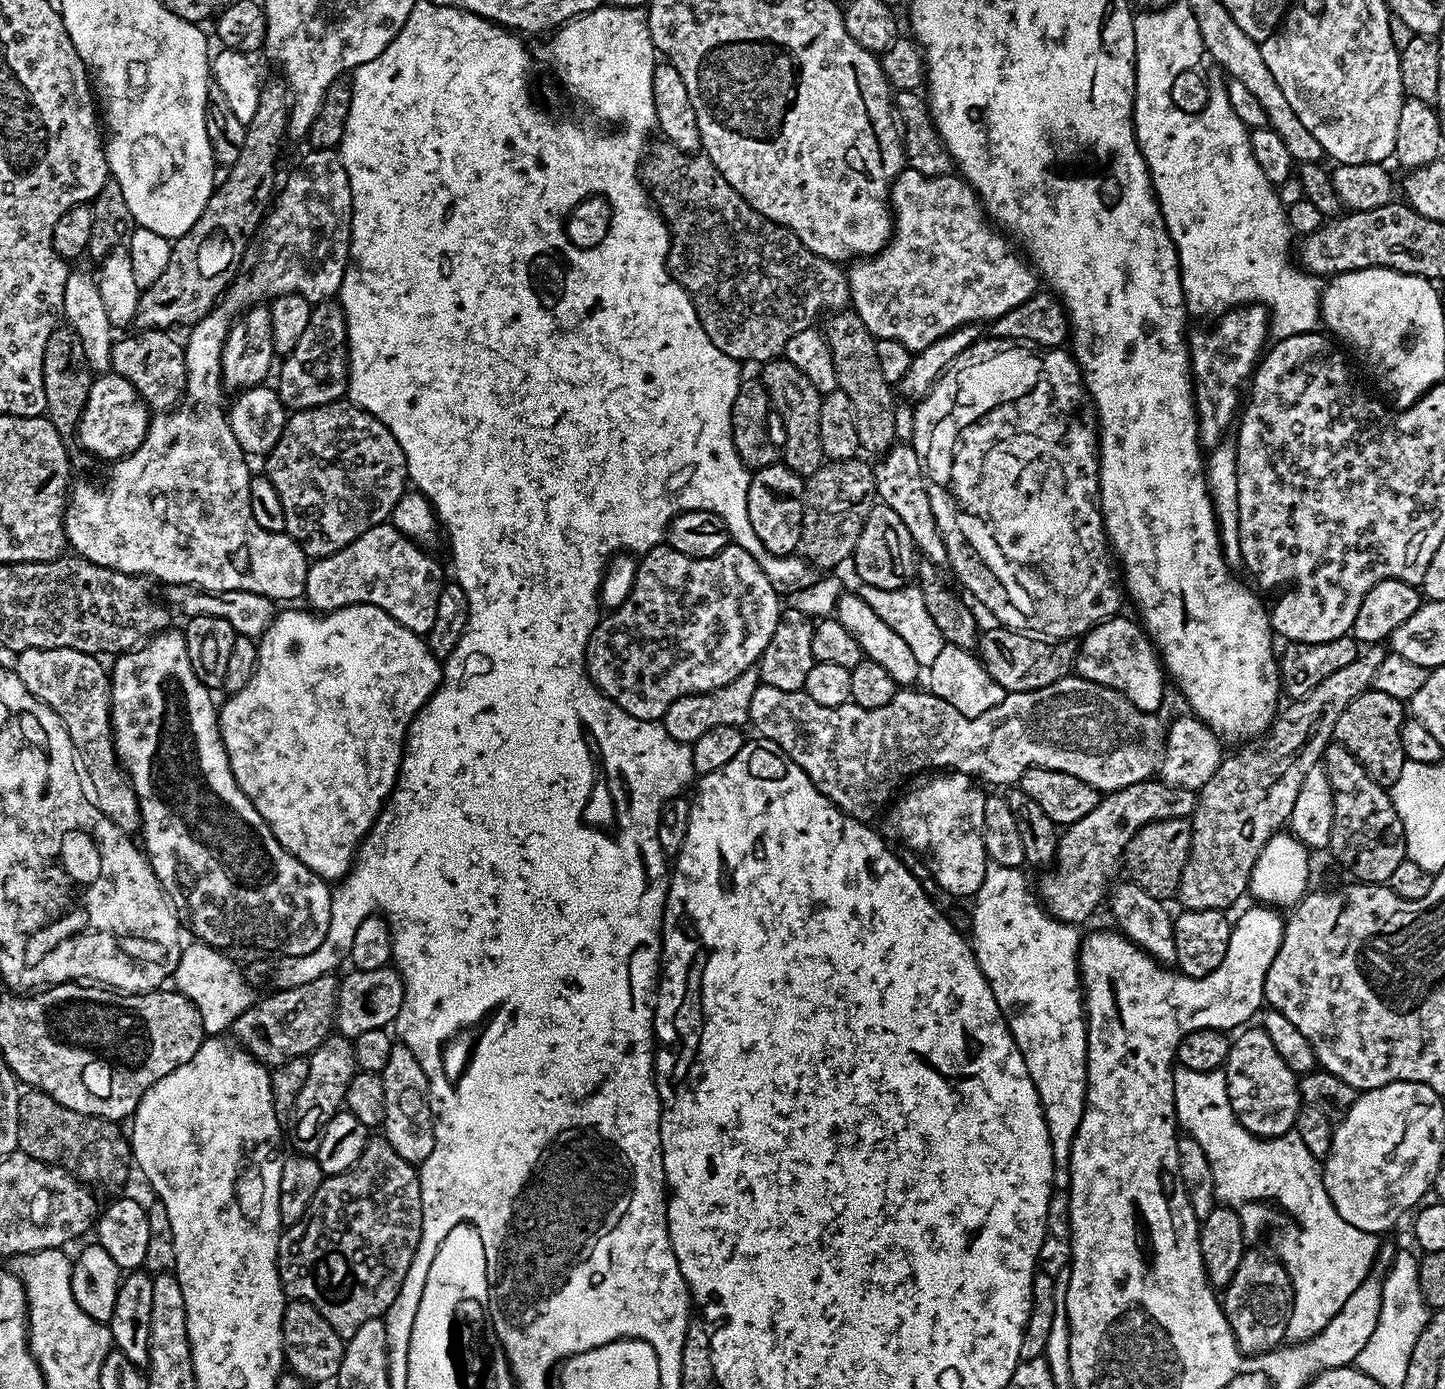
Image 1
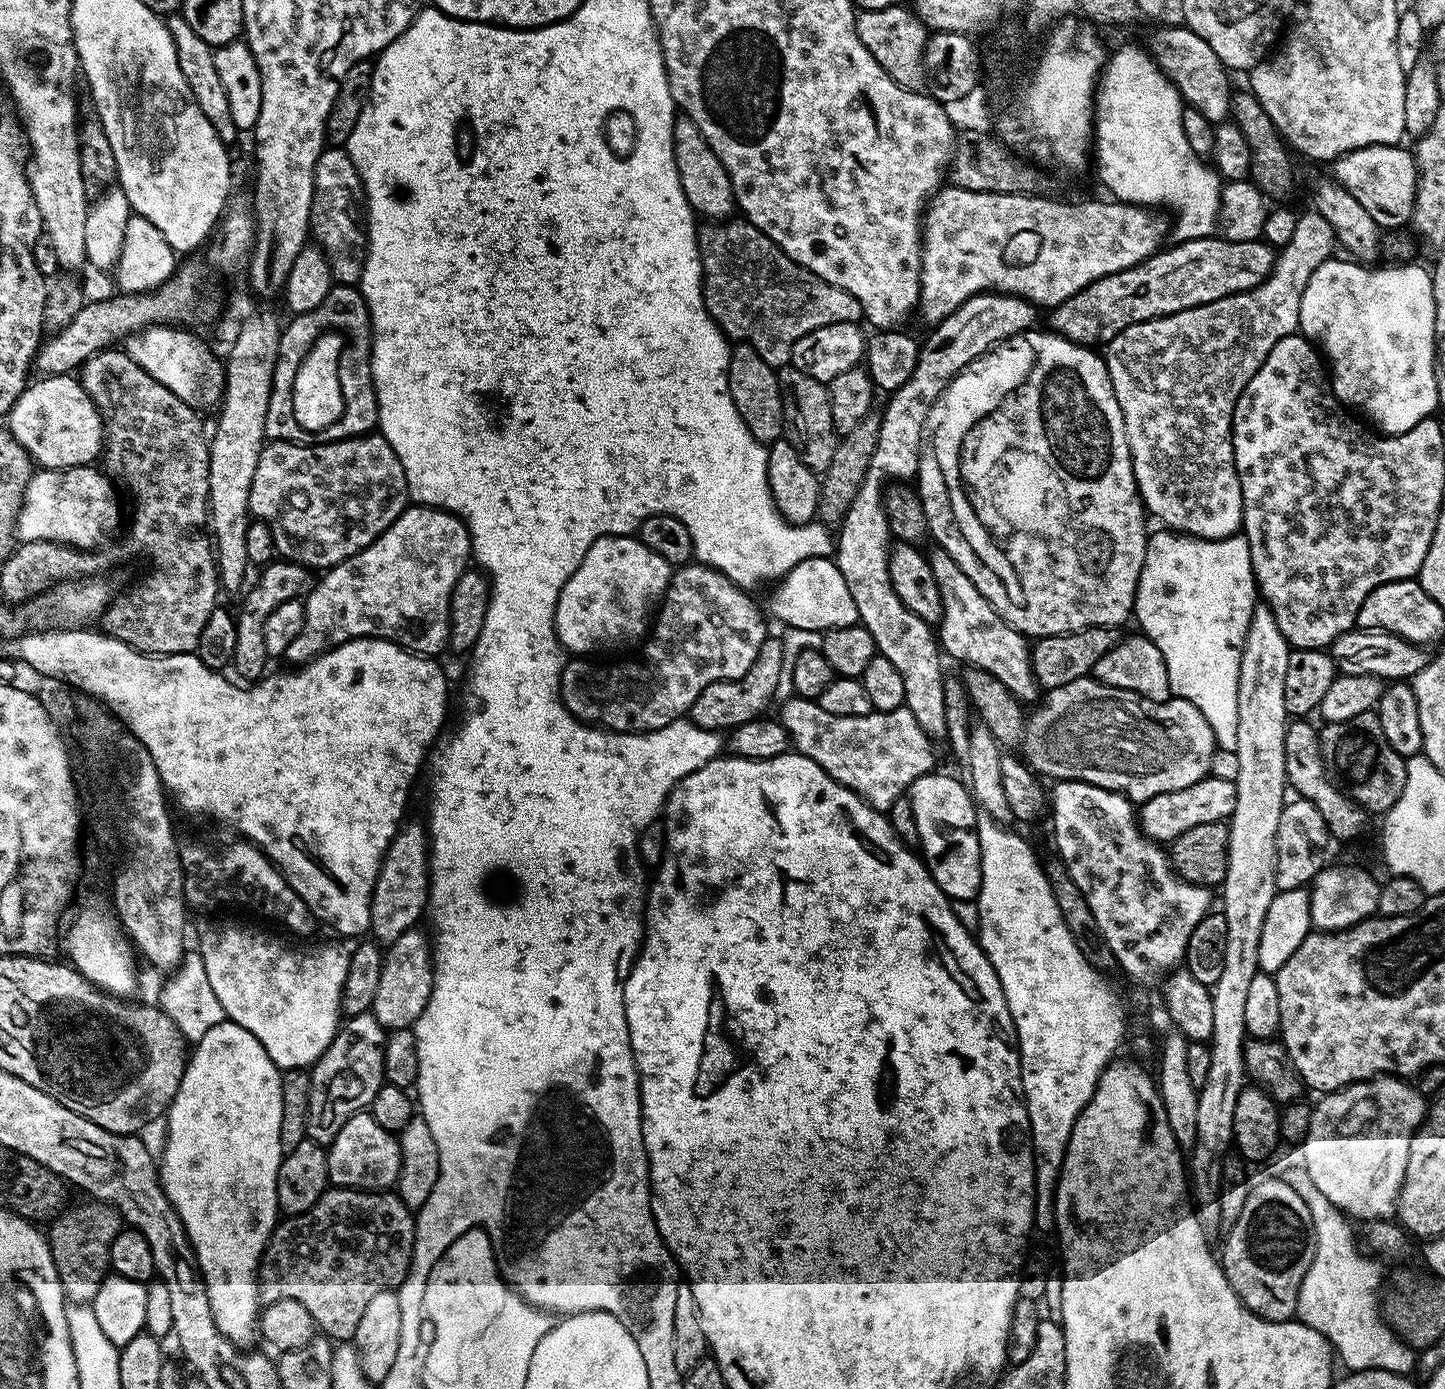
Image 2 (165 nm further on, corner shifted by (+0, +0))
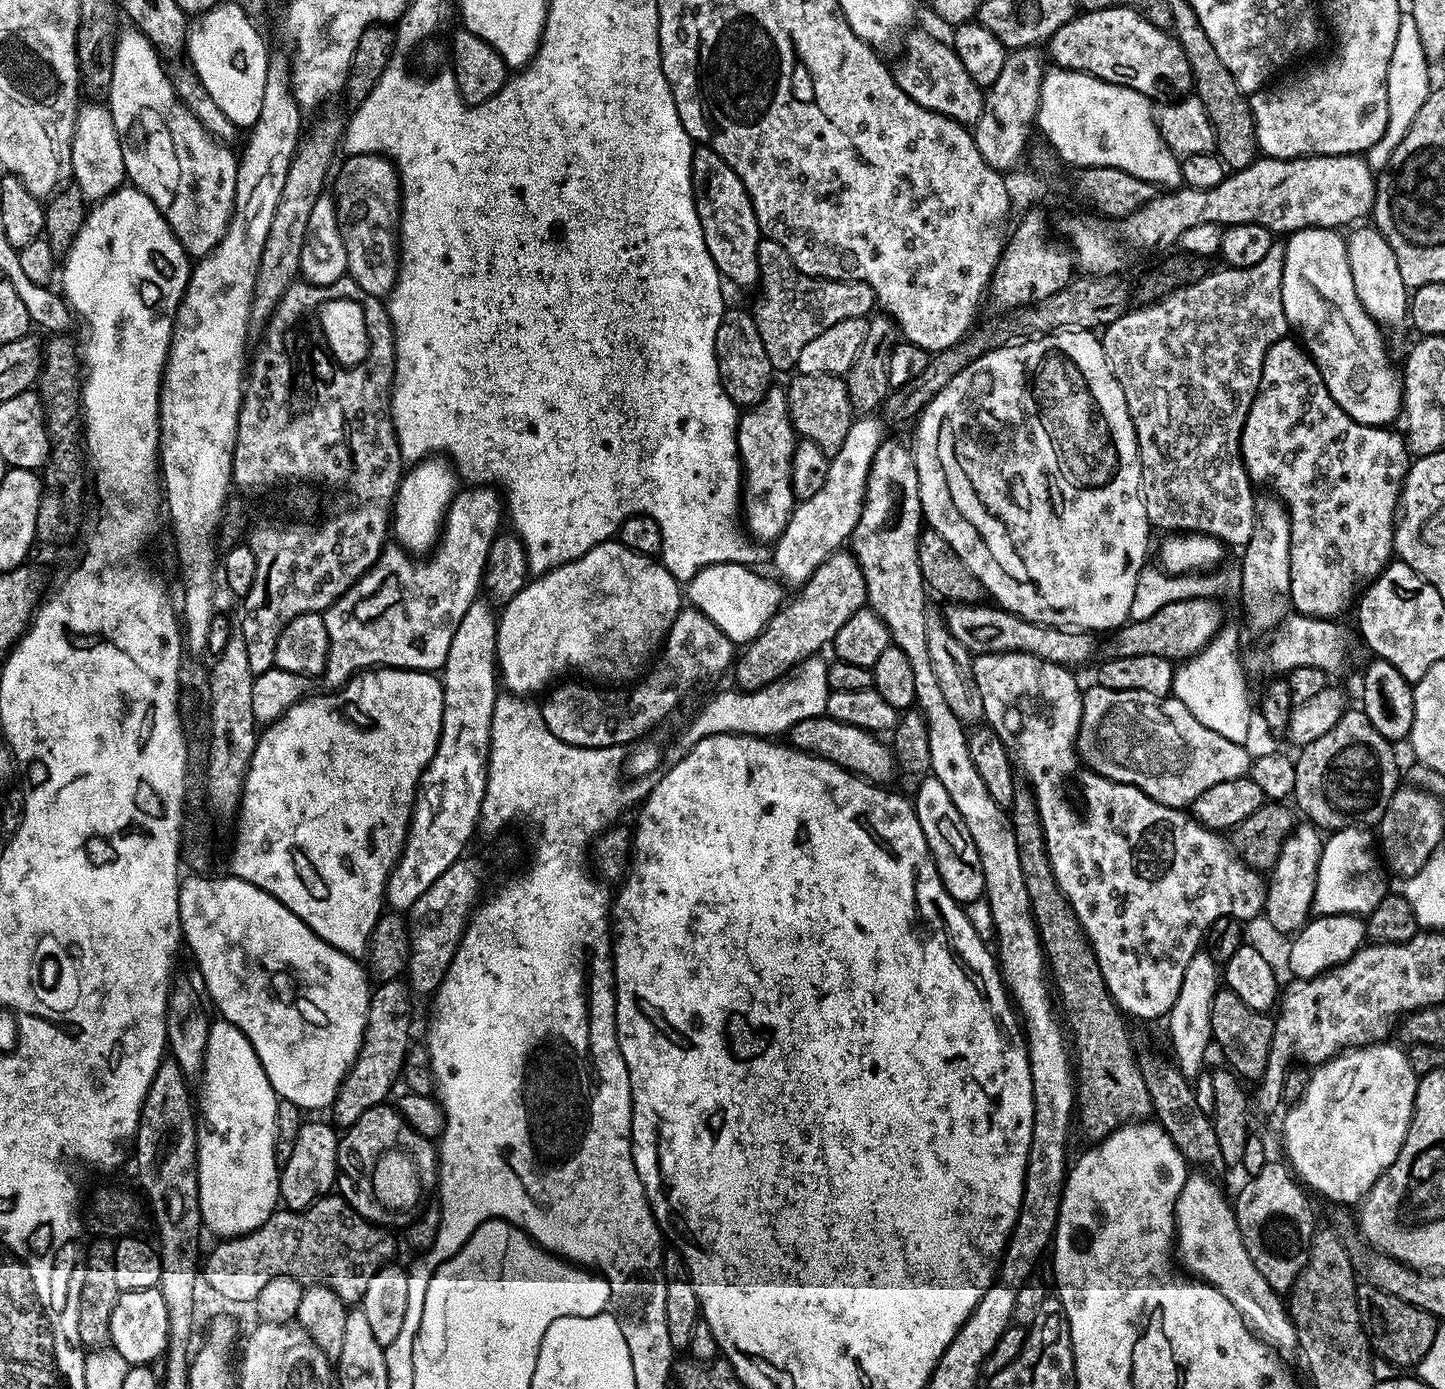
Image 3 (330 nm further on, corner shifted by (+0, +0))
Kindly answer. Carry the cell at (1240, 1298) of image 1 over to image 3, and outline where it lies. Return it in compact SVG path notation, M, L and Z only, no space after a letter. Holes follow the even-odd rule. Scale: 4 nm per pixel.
M1266 1162L1262 1170L1258 1170L1258 1174L1247 1182L1249 1184L1237 1194L1236 1200L1234 1196L1242 1246L1246 1246L1250 1262L1254 1262L1258 1274L1266 1278L1272 1289L1287 1294L1302 1274L1308 1261L1308 1252L1312 1249L1312 1208L1304 1197L1305 1189L1298 1183L1287 1163Z

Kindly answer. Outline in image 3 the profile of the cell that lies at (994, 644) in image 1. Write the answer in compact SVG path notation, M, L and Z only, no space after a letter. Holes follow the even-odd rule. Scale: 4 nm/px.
M1212 598L1179 600L1162 606L1162 610L1154 610L1150 618L1129 619L1128 623L1115 629L1111 637L1113 638L1111 655L1122 658L1153 656L1173 662L1189 660L1199 654L1220 633L1220 629L1225 627L1224 612L1216 603L1217 601Z

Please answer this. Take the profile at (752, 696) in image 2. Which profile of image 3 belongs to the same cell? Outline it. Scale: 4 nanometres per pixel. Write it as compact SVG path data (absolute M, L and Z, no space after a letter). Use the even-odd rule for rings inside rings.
M848 550L834 552L824 564L818 566L816 572L797 592L800 593L793 600L791 597L780 605L780 609L770 618L758 638L743 649L744 657L735 661L737 689L757 692L781 674L803 665L809 656L824 650L820 648L827 649L838 630L842 630L846 618L850 618L850 614L854 614L859 608L865 607L868 598L866 578L862 578L858 562Z

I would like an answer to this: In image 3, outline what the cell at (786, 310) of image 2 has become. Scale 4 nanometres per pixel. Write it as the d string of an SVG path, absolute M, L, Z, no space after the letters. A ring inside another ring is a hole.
M761 239L758 266L760 297L756 300L754 315L758 334L762 334L766 354L777 373L791 373L806 342L818 338L822 330L830 330L834 322L842 322L846 318L871 317L877 307L874 290L865 280L822 280L808 276L794 266L790 254L786 254L783 246L773 240Z

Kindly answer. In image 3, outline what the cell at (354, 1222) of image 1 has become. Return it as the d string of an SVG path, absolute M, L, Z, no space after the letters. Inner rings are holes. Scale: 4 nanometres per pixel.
M329 1194L321 1196L316 1203L310 1205L309 1208L303 1210L277 1210L273 1212L271 1218L262 1226L258 1226L258 1230L247 1232L245 1236L233 1236L231 1238L224 1238L219 1241L220 1245L213 1250L212 1253L207 1253L206 1259L202 1264L202 1280L209 1284L218 1295L224 1300L229 1300L232 1304L248 1304L251 1305L258 1298L258 1290L262 1290L262 1286L266 1286L266 1282L270 1282L270 1278L275 1276L294 1276L301 1282L319 1282L325 1284L330 1290L334 1290L334 1294L338 1294L338 1298L342 1298L344 1303L349 1306L356 1306L364 1299L364 1291L370 1282L370 1278L377 1272L378 1269L383 1268L385 1264L393 1259L392 1256L396 1252L396 1244L392 1241L392 1236L381 1225L372 1223L371 1220L359 1216L353 1208L351 1208L339 1194Z

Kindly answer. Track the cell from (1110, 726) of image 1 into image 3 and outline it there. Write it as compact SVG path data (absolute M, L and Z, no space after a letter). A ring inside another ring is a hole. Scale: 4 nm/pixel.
M1099 682L1093 688L1085 687L1084 713L1080 719L1080 733L1076 739L1076 751L1083 767L1091 768L1099 776L1110 778L1119 784L1129 784L1142 790L1152 800L1171 808L1187 809L1210 786L1218 782L1230 782L1249 775L1254 759L1245 745L1230 742L1222 734L1214 734L1210 726L1202 726L1190 710L1175 696L1155 696L1146 690L1110 690Z

